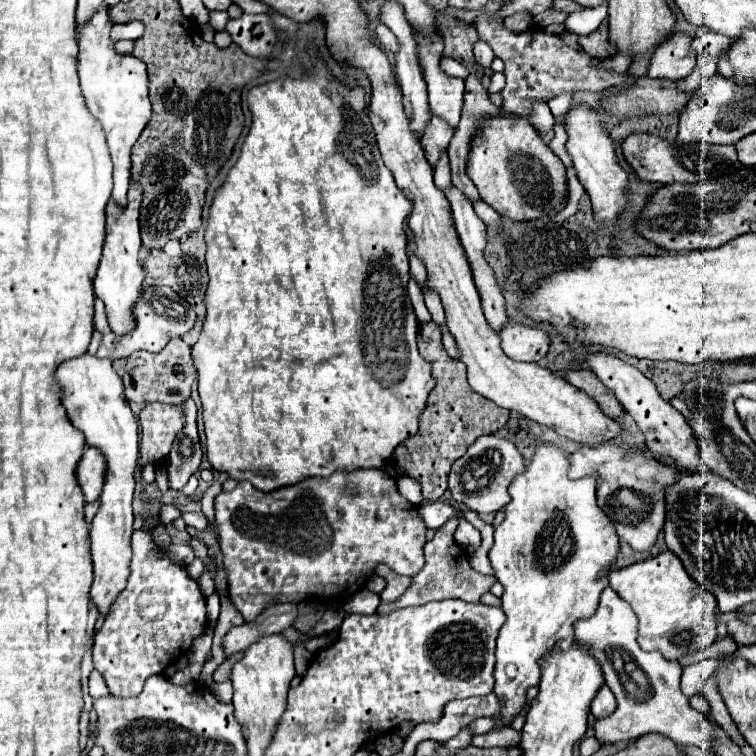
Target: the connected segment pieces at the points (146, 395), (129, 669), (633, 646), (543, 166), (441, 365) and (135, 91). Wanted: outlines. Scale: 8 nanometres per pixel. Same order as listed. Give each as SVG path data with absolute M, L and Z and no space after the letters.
M183 338L169 340L161 352L135 352L123 360L119 366L119 376L125 384L125 396L129 402L169 402L181 404L189 398L191 386L197 380L197 370L191 358L191 346Z
M151 518L143 524L139 534L133 536L133 564L131 564L131 576L127 582L127 588L123 594L119 594L117 602L111 608L111 614L107 616L101 630L95 634L95 646L93 646L93 664L95 670L101 672L101 676L107 682L107 688L113 696L137 696L143 690L143 684L153 674L163 674L165 668L175 664L179 656L187 654L193 640L205 632L207 626L207 614L205 614L205 596L199 590L199 584L187 576L185 566L169 562L159 556L157 544L153 542L153 528L161 524L159 518Z
M605 588L595 614L573 624L573 638L591 644L599 668L603 668L605 684L617 698L617 710L603 720L595 720L595 738L601 744L631 742L643 734L659 732L683 746L699 746L715 754L715 736L721 724L691 708L689 698L679 688L679 662L663 660L655 652L645 652L637 644L637 616L613 588Z
M505 114L493 116L483 124L483 132L471 140L471 156L467 158L467 176L479 190L479 196L493 206L501 216L511 220L533 220L543 214L549 214L563 198L567 176L563 162L549 150L549 146L541 140L539 132L525 118L509 118Z
M433 322L421 324L417 340L419 340L421 356L433 366L433 378L437 384L429 394L425 412L421 414L419 432L395 450L389 466L405 468L405 474L421 482L425 500L435 502L447 490L447 476L449 476L451 464L457 458L461 458L479 436L491 434L503 428L505 422L509 420L509 410L497 408L491 400L483 400L477 392L471 390L465 378L465 368L461 368L461 362L445 354L439 326L435 326Z
M103 6L91 20L85 24L75 24L75 40L79 46L77 54L77 70L81 78L81 88L85 94L85 102L89 112L103 124L103 130L107 134L107 144L113 160L113 200L121 206L127 204L127 190L131 184L131 148L137 142L139 134L147 126L151 118L151 102L147 98L147 70L141 60L137 60L131 54L119 54L115 52L115 42L109 38L109 32L113 28L113 20L109 16L109 8Z

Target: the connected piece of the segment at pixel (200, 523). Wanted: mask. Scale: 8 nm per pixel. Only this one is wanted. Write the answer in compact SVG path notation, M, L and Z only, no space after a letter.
M193 512L182 513L181 518L186 522L187 526L192 526L199 531L202 531L207 527L207 519L203 515Z

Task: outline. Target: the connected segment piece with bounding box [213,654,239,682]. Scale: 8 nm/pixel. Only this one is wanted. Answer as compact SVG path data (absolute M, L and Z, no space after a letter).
M235 654L235 656L227 658L227 660L225 660L217 670L215 670L213 680L215 680L215 682L225 682L229 680L231 676L231 668L233 668L235 660L239 660L239 654Z

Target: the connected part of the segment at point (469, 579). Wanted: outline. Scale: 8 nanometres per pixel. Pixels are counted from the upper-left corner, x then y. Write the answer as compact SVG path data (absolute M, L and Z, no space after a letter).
M451 518L445 526L441 526L437 530L435 538L425 544L425 566L421 568L421 572L417 576L413 576L413 584L407 588L407 592L397 602L381 604L377 608L377 614L387 614L387 612L397 610L397 608L419 606L419 604L427 604L427 602L433 602L433 600L445 600L445 598L457 598L457 600L465 600L465 602L479 602L481 594L489 592L495 578L493 576L483 576L469 566L467 556L463 554L463 550L459 548L459 544L453 538L453 532L455 532L457 524L459 524L459 520Z

